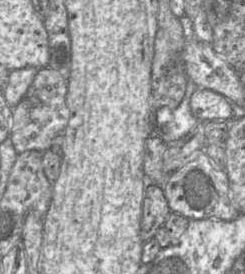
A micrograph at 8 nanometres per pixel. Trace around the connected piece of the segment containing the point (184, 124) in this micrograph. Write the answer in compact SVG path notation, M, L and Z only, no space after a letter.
M188 80L185 96L180 105L175 109L168 107L171 115L170 121L166 124L166 127L161 128L160 130L158 128L156 116L154 133L152 134L160 136L166 144L169 144L187 135L198 122L201 122L194 117L190 109L191 96L197 89L198 87L195 85L195 83Z

